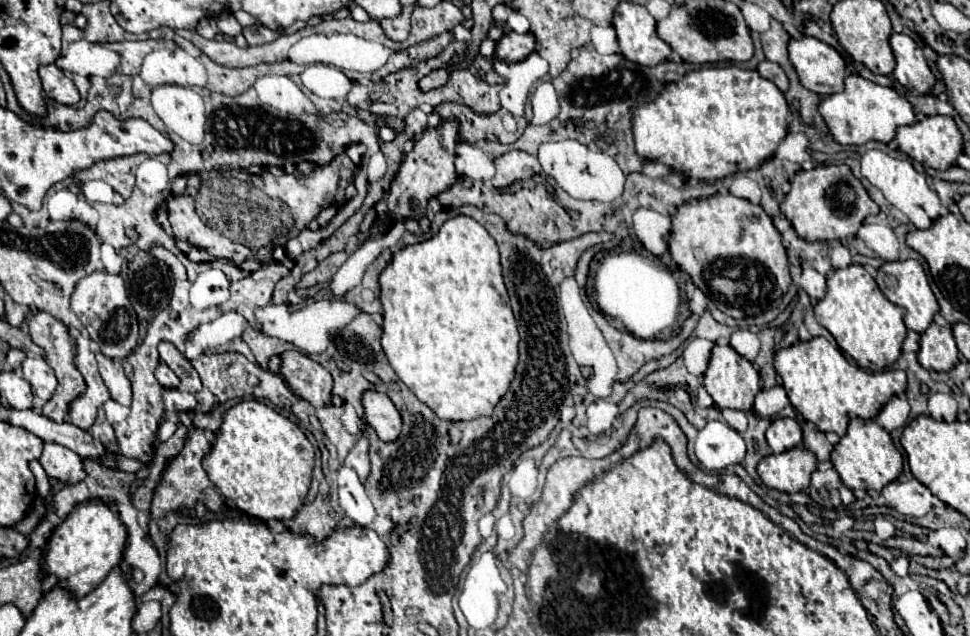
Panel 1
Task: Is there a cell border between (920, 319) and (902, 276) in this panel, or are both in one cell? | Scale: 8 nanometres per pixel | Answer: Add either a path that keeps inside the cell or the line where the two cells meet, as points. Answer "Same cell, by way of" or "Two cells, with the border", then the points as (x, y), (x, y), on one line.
Same cell, by way of (919, 318), (910, 304)

